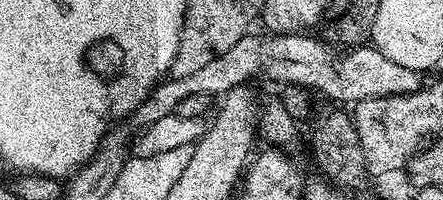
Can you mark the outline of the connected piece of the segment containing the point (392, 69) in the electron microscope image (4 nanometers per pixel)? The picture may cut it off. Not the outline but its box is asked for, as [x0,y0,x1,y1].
[105,32,422,150]

